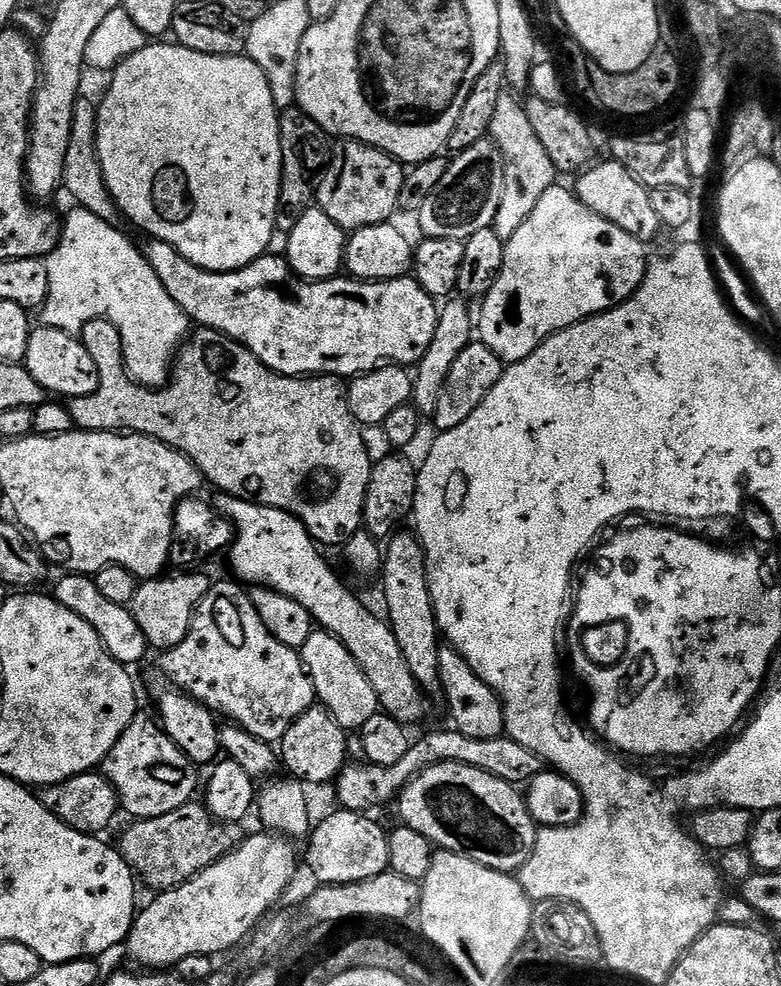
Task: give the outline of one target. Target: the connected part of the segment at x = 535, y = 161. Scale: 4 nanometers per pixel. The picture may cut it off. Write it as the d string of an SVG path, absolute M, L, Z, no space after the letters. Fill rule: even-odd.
M506 90L498 98L498 106L494 106L494 122L490 122L488 136L498 146L504 163L504 189L502 202L498 206L498 214L492 223L492 229L507 242L514 238L514 233L530 218L534 206L538 206L542 194L557 183L558 173L554 162L550 162L550 154L546 154L542 142L538 142L538 134L530 127L530 118L526 118L523 103L511 96Z

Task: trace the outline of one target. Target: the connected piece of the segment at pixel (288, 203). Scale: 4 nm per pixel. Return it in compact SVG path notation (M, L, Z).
M293 106L280 112L280 141L282 142L282 182L280 183L280 209L276 211L276 231L292 232L298 218L313 207L316 186L330 155L330 137L314 118Z

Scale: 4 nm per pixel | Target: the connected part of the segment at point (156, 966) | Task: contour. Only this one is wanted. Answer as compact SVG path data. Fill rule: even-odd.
M260 830L257 836L241 839L240 843L232 849L231 852L226 853L221 860L214 862L206 870L202 870L194 878L190 878L184 884L179 884L177 888L169 888L167 892L161 892L153 895L152 901L148 905L139 909L136 920L132 923L132 932L128 935L126 941L126 949L137 960L137 965L143 966L148 970L172 970L180 965L182 958L193 956L194 954L206 954L207 956L216 958L219 957L219 952L228 952L232 947L243 945L245 941L251 937L252 933L256 931L258 925L273 911L272 907L280 900L280 895L287 890L292 884L292 879L296 876L296 848L291 839L287 836L273 834L267 830Z

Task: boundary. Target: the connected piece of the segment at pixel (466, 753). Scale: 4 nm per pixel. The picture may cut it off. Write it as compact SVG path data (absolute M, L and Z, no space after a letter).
M455 730L428 732L421 740L413 739L409 743L406 755L398 762L394 762L394 766L378 766L367 762L345 763L334 781L336 800L340 803L337 805L346 812L371 813L373 811L371 808L376 808L379 804L388 804L391 800L393 803L401 790L415 776L422 774L422 770L444 762L474 766L478 770L486 770L486 774L494 774L494 778L502 778L508 784L517 786L533 780L546 768L544 761L538 758L538 754L534 754L534 750L518 746L518 742L514 742L506 734L498 738L466 738L466 734Z

